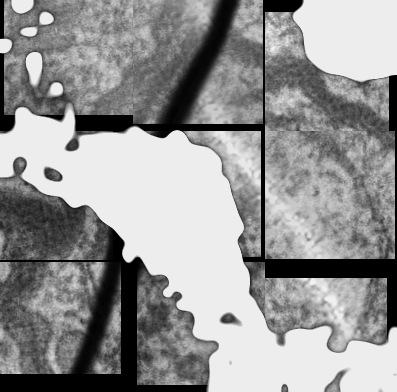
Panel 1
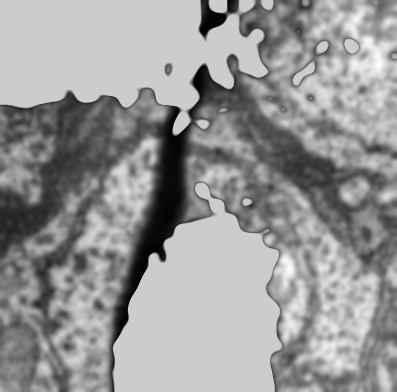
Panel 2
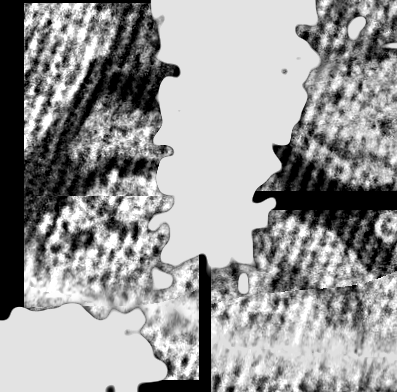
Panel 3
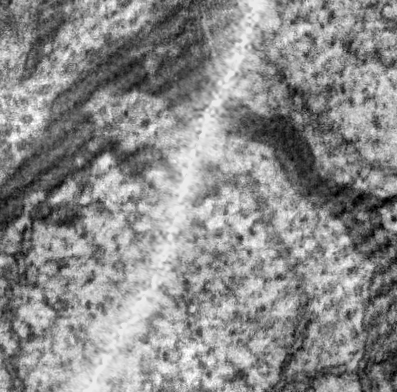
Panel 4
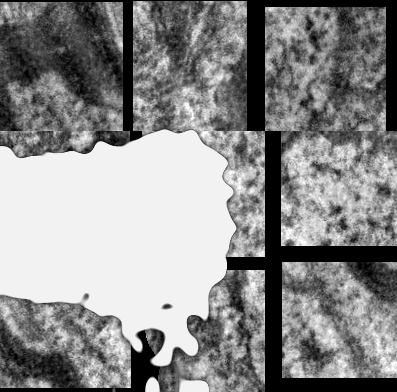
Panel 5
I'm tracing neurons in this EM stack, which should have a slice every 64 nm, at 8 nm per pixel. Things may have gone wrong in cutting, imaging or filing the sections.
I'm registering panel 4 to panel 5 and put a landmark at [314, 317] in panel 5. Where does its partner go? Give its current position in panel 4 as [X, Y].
[240, 224]

